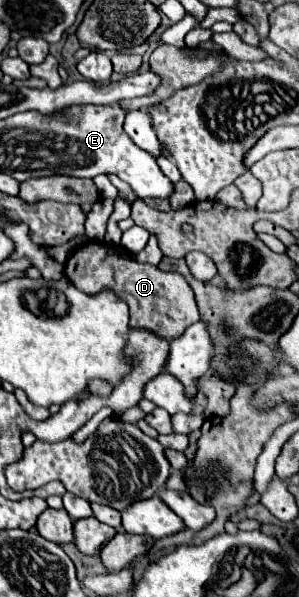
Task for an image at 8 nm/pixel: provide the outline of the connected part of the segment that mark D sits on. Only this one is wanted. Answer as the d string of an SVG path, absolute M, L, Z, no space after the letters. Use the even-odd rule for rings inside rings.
M90 242L84 248L76 248L72 258L66 262L64 266L64 276L84 294L98 294L102 290L110 290L114 292L118 298L122 298L128 308L130 308L130 328L144 328L164 340L174 340L178 338L188 326L192 326L194 322L200 320L200 312L194 300L194 292L190 288L190 284L176 272L160 272L156 266L152 264L140 264L136 262L128 252L124 252L118 246L108 246L108 244L100 244L100 242Z

